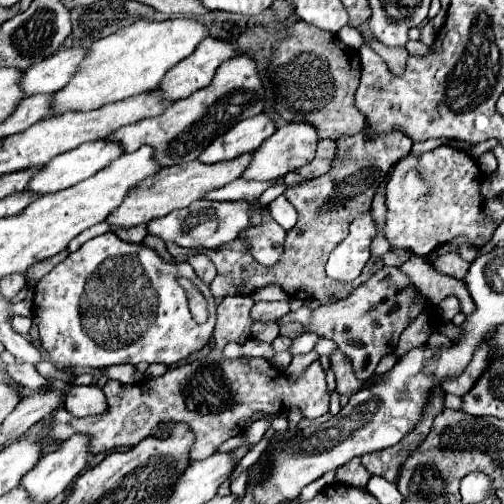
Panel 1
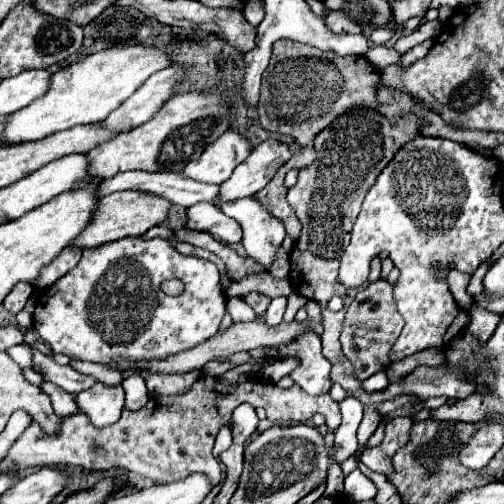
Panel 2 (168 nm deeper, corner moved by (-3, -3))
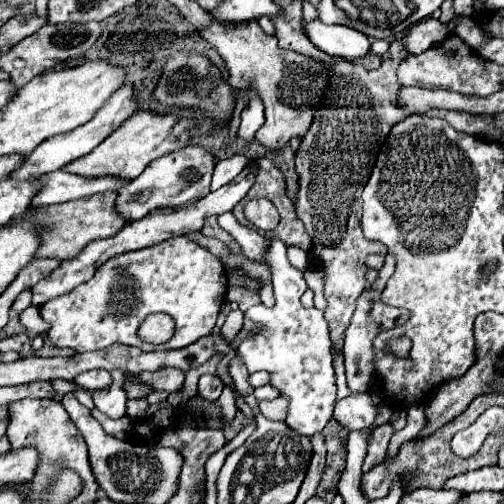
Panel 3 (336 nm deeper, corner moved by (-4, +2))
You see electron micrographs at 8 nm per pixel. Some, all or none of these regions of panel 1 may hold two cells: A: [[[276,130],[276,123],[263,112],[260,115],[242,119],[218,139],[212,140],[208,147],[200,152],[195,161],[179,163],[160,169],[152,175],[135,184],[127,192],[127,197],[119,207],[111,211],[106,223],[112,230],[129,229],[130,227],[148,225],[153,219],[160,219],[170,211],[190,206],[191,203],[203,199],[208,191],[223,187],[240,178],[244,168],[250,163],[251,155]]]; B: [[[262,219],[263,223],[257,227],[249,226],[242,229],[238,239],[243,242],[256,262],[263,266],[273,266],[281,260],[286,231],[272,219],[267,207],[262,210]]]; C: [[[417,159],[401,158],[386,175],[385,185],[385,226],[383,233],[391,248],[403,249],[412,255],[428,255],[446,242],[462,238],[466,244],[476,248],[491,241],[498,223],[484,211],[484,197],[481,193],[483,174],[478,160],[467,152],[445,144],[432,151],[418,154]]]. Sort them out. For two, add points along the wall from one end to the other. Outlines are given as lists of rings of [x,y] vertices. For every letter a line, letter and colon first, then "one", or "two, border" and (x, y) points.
A: two, border (251, 153), (241, 154), (232, 159), (213, 163), (197, 160)
B: one
C: one

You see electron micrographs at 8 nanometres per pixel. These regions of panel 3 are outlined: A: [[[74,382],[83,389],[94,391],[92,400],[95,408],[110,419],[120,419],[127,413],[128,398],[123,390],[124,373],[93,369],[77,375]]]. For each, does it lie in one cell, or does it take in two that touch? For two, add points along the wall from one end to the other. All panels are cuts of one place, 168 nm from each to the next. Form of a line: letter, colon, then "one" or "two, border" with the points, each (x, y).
A: two, border (112, 372), (111, 383), (106, 388), (93, 390)

